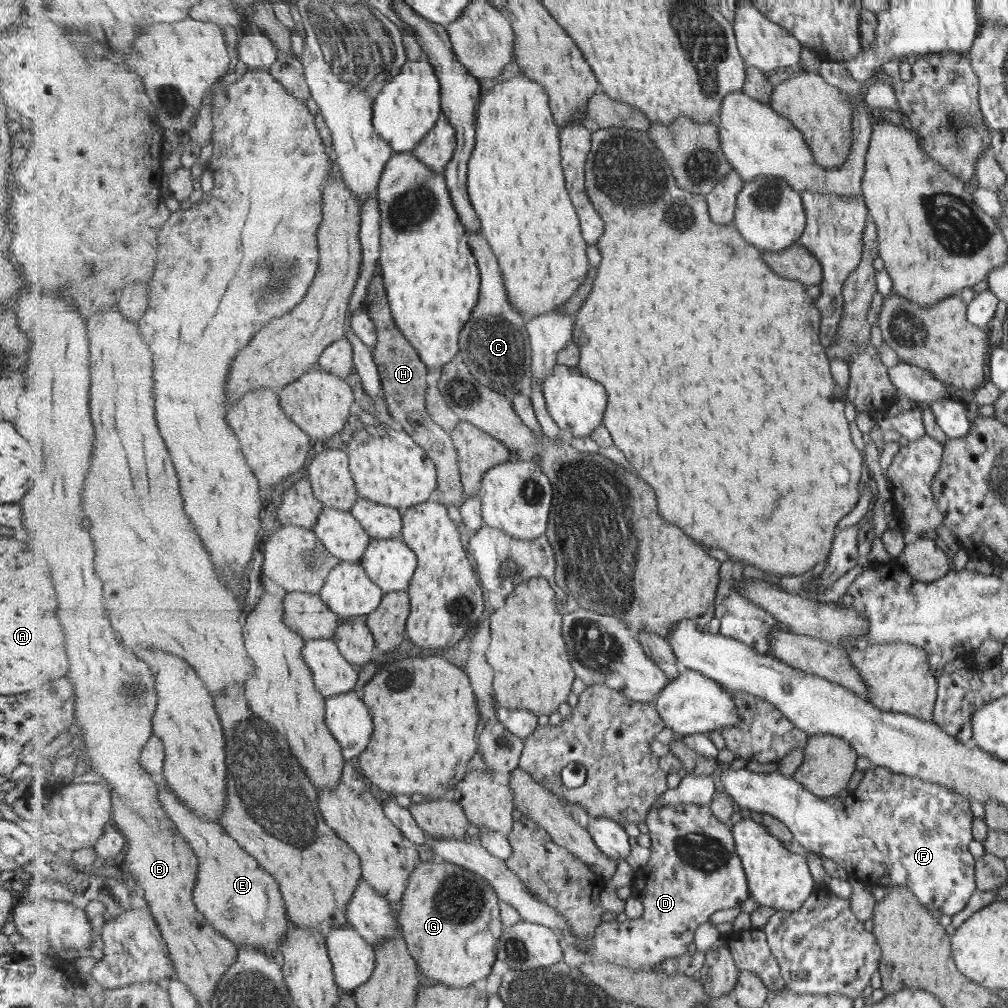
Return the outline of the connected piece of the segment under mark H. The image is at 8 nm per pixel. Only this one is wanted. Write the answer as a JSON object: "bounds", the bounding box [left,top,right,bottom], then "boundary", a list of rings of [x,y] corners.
{"bounds":[365,274,466,508],"boundary":[[[375,274],[371,284],[368,288],[365,311],[373,319],[378,330],[377,344],[373,348],[373,353],[382,378],[387,409],[393,414],[392,417],[395,418],[397,426],[407,431],[434,460],[438,471],[438,488],[443,494],[439,503],[445,507],[462,508],[466,500],[460,474],[460,456],[451,434],[447,430],[443,430],[437,422],[433,422],[433,418],[427,414],[427,408],[425,408],[425,394],[427,394],[427,386],[429,386],[427,384],[429,366],[425,364],[424,360],[421,360],[420,353],[398,327],[388,301],[384,276]]]}

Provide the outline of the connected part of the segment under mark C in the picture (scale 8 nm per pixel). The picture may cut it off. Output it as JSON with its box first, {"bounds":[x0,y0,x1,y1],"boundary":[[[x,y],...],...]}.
{"bounds":[459,230,532,401],"boundary":[[[467,230],[467,234],[468,243],[478,260],[482,283],[479,302],[461,331],[459,357],[468,364],[481,384],[512,401],[521,392],[529,393],[532,388],[532,340],[529,338],[527,318],[510,301],[500,262],[493,254],[487,237],[481,231]]]}

